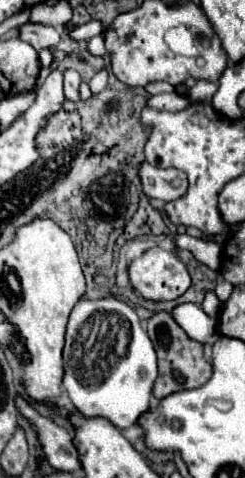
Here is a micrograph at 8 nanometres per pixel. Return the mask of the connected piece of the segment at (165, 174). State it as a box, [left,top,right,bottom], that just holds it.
[139,161,187,201]

